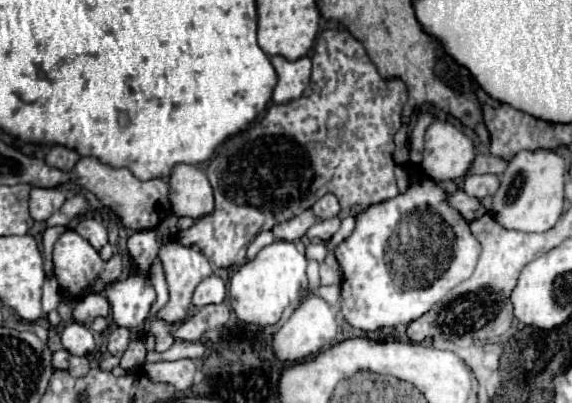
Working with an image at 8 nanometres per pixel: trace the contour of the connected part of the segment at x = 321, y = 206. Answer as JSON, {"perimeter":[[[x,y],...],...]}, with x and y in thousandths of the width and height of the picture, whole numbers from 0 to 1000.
{"perimeter":[[[570,479],[563,494],[556,494],[545,514],[545,524],[552,529],[552,538],[559,543],[577,543],[577,538],[587,538],[594,529],[594,504],[587,494],[587,484],[580,479]]]}

